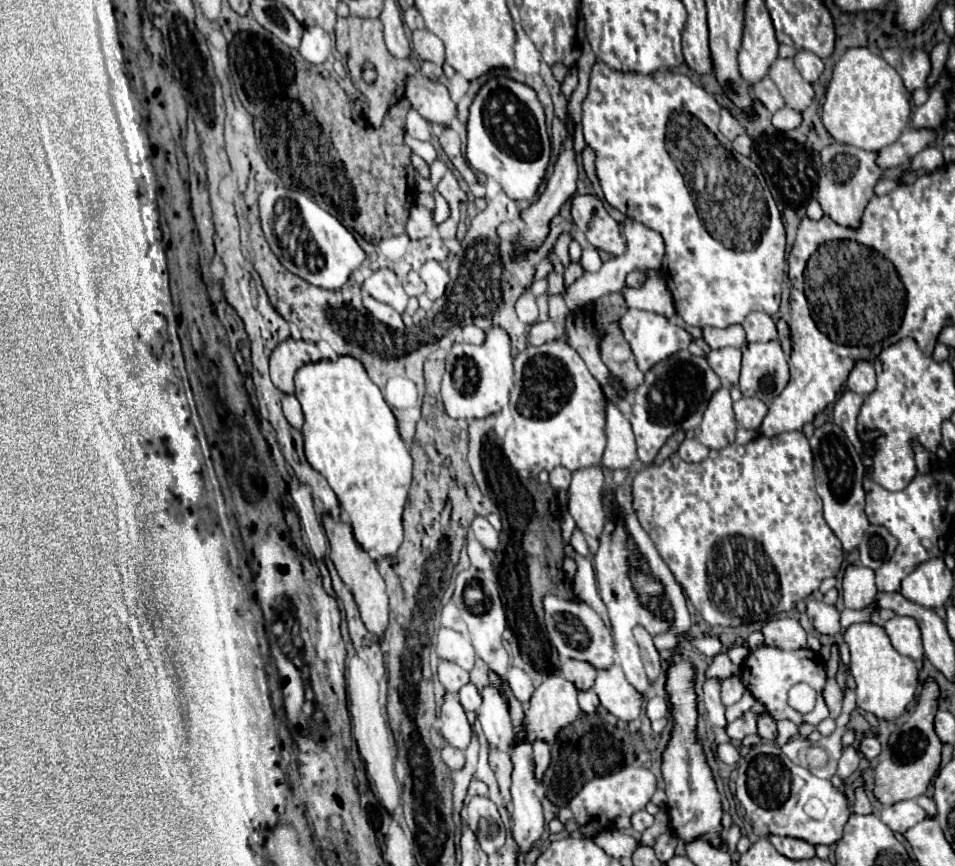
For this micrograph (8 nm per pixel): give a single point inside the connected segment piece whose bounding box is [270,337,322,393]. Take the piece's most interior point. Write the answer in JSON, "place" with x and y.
{"place":[290,354]}

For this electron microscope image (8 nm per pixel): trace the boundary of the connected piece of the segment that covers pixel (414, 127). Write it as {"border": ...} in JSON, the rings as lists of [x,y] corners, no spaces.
{"border":[[[410,109],[410,113],[408,113],[406,131],[408,131],[412,137],[420,139],[420,141],[430,141],[430,123],[428,123],[420,113],[416,113],[414,109]]]}

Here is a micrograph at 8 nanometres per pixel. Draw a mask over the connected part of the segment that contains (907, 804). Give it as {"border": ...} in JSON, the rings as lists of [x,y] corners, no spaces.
{"border":[[[898,801],[894,805],[884,805],[880,819],[898,833],[904,833],[908,827],[914,827],[916,823],[926,819],[926,811],[914,801]]]}

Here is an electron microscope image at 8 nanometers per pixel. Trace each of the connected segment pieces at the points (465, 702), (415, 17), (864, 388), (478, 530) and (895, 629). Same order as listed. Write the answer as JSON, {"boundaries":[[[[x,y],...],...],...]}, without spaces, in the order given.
{"boundaries":[[[[466,683],[460,691],[458,691],[458,699],[462,703],[462,707],[466,711],[476,711],[480,705],[482,705],[482,697],[480,697],[480,691],[476,689],[474,683]]],[[[408,7],[406,11],[404,11],[404,23],[414,31],[414,29],[424,29],[424,19],[422,19],[422,15],[418,13],[418,9],[416,7]]],[[[858,361],[848,375],[848,389],[858,395],[868,395],[876,389],[876,373],[870,361]]],[[[476,517],[472,521],[472,533],[486,549],[498,547],[498,531],[486,521],[486,517]]],[[[892,617],[890,621],[884,623],[884,629],[894,645],[894,649],[900,655],[912,657],[914,661],[920,661],[924,657],[922,649],[922,637],[920,637],[920,627],[912,617]]]]}

